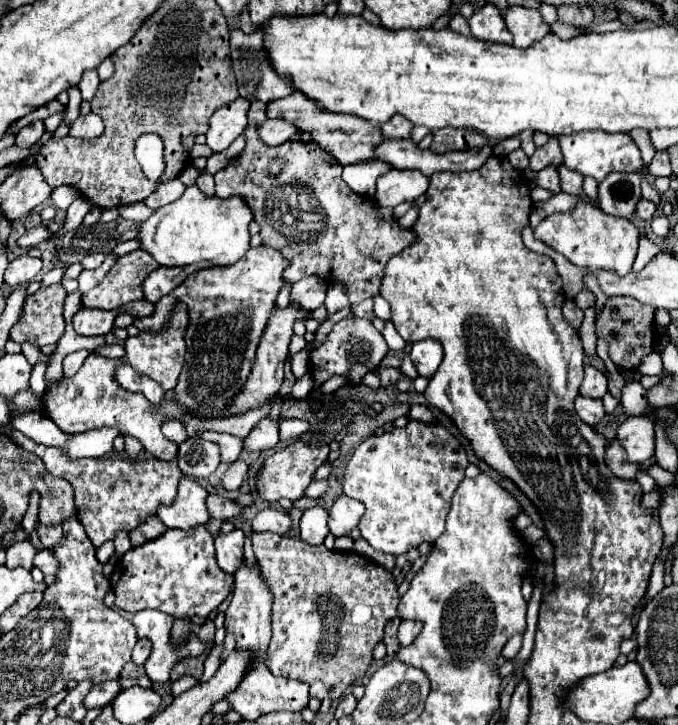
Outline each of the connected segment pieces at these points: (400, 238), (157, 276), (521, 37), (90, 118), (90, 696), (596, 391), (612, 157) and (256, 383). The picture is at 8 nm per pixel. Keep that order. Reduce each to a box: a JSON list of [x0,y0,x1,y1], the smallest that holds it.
[[215,123,413,303],[143,267,195,303],[503,7,549,49],[69,113,105,139],[83,681,121,709],[581,367,607,399],[559,131,643,181],[223,303,313,417]]

